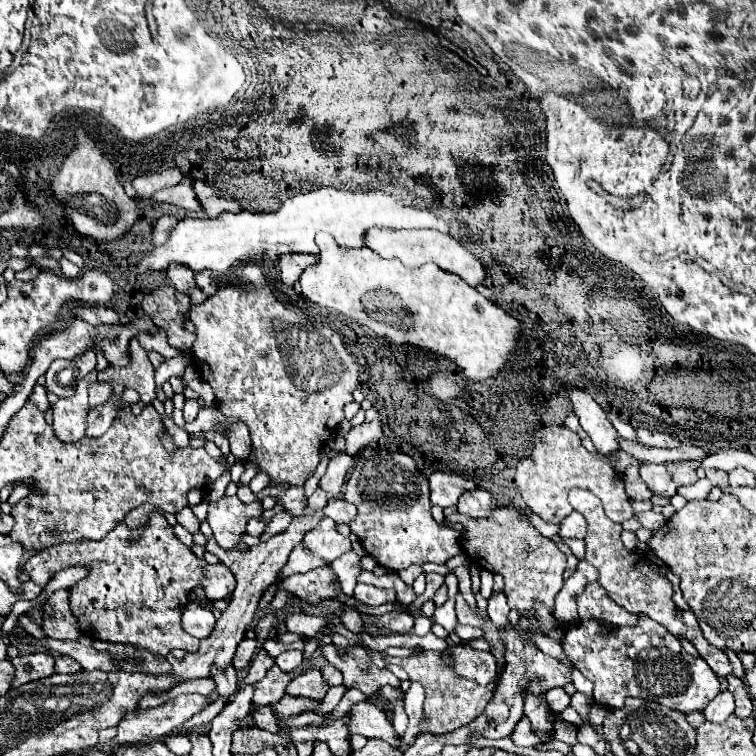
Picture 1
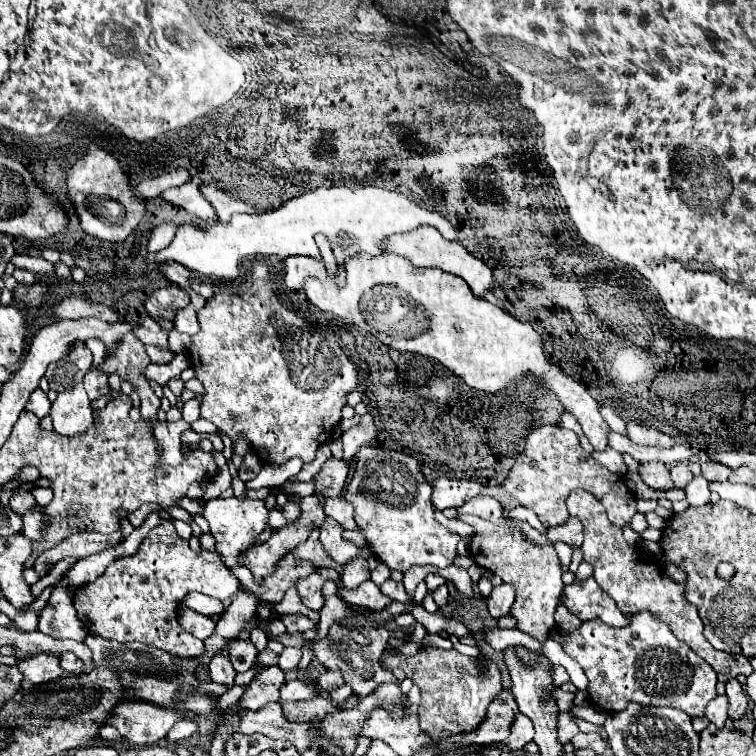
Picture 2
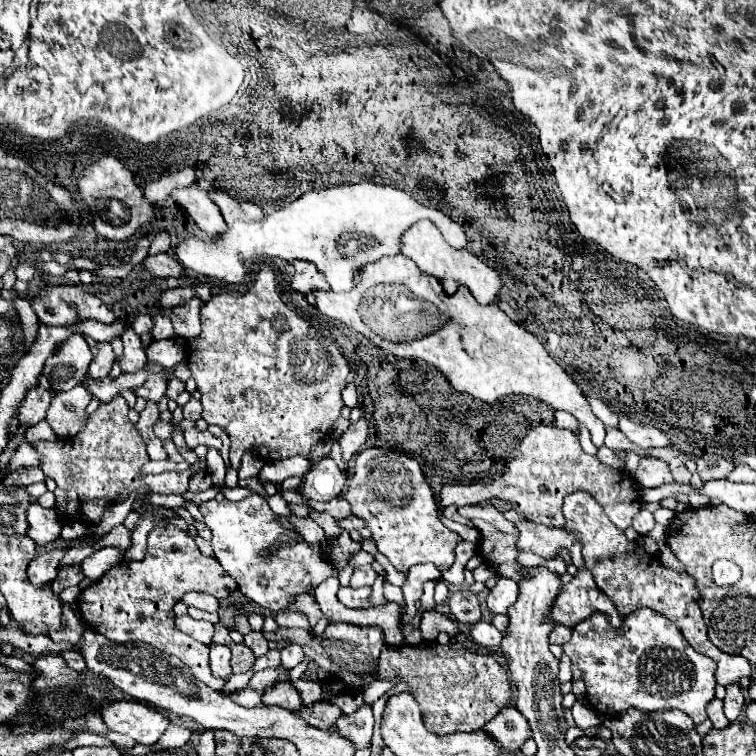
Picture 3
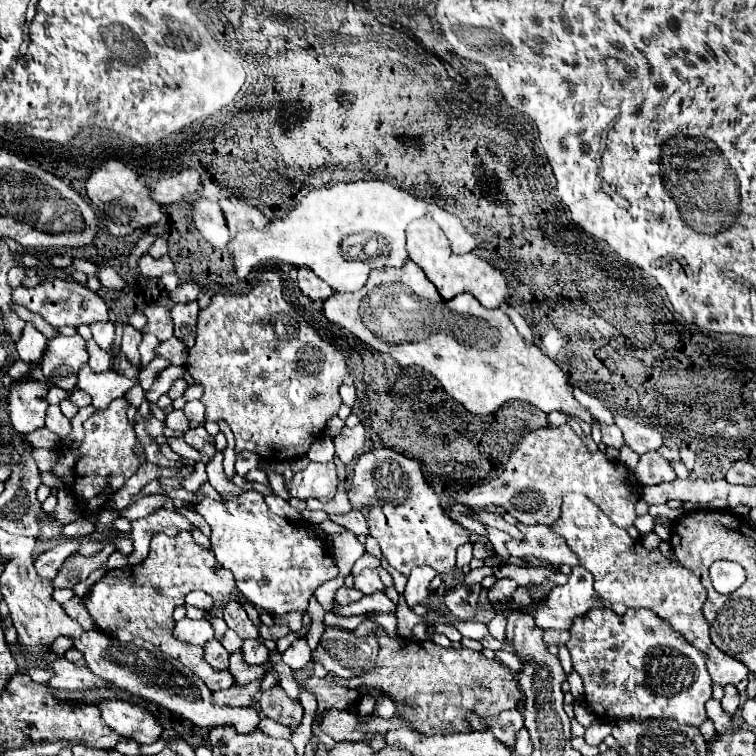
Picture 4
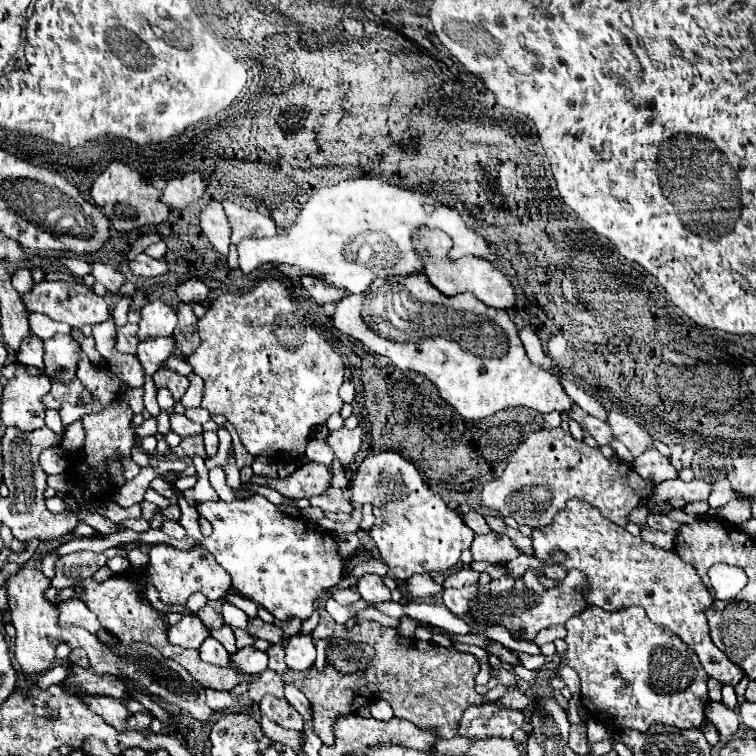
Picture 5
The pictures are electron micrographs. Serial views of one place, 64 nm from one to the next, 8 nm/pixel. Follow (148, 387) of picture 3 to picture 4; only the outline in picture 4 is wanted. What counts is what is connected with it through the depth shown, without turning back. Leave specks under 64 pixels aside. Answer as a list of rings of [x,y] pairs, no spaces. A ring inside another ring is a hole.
[[[170,366],[159,373],[151,389],[145,394],[148,402],[156,403],[162,394],[166,394],[172,385],[172,380],[184,376],[184,366]]]

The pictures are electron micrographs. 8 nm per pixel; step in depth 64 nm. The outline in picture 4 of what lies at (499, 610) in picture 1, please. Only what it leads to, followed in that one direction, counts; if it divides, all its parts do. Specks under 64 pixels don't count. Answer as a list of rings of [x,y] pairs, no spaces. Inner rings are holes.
[[[502,578],[502,580],[496,580],[496,584],[488,590],[488,600],[492,604],[500,602],[500,600],[506,600],[508,596],[512,596],[512,592],[518,588],[518,584],[510,578]]]

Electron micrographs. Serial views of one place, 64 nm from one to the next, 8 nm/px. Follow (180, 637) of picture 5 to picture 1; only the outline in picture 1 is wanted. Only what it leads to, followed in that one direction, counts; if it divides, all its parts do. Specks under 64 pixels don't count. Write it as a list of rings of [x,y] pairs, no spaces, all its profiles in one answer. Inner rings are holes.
[[[186,604],[184,614],[182,614],[182,628],[196,636],[196,638],[208,638],[212,634],[212,624],[216,622],[214,614],[206,608],[200,608],[198,604]]]

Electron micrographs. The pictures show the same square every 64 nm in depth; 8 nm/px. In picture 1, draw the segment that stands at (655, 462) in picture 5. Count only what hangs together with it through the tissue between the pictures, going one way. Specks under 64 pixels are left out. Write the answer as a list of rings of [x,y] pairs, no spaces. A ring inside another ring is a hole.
[[[642,464],[640,476],[654,494],[666,498],[672,498],[676,494],[676,484],[672,482],[672,476],[664,464]]]

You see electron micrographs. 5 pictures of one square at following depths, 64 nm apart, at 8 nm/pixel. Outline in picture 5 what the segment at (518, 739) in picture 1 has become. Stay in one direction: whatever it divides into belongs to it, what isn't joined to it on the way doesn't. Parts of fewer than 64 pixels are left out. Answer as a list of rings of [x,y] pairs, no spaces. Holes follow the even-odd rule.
[[[480,704],[472,706],[464,712],[458,736],[470,738],[470,740],[488,740],[488,738],[512,738],[512,732],[522,728],[524,724],[524,712],[506,708],[504,704]]]

